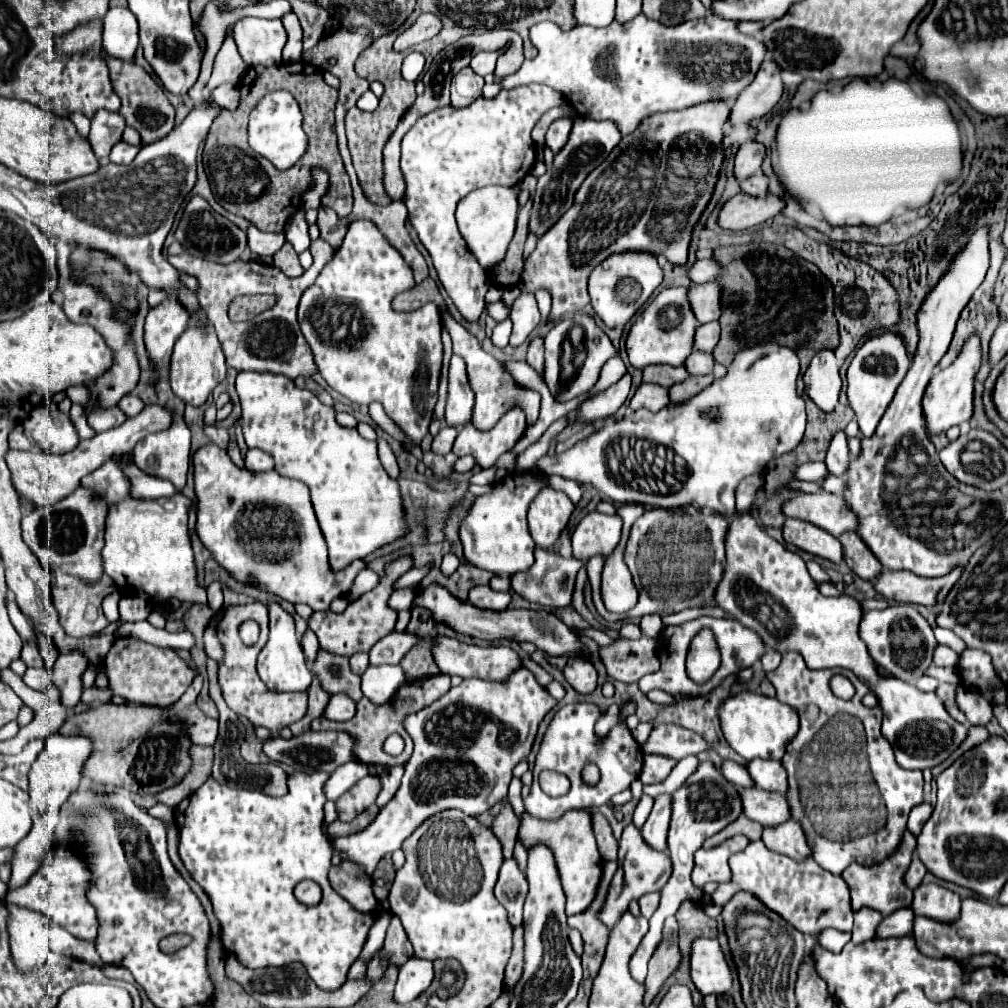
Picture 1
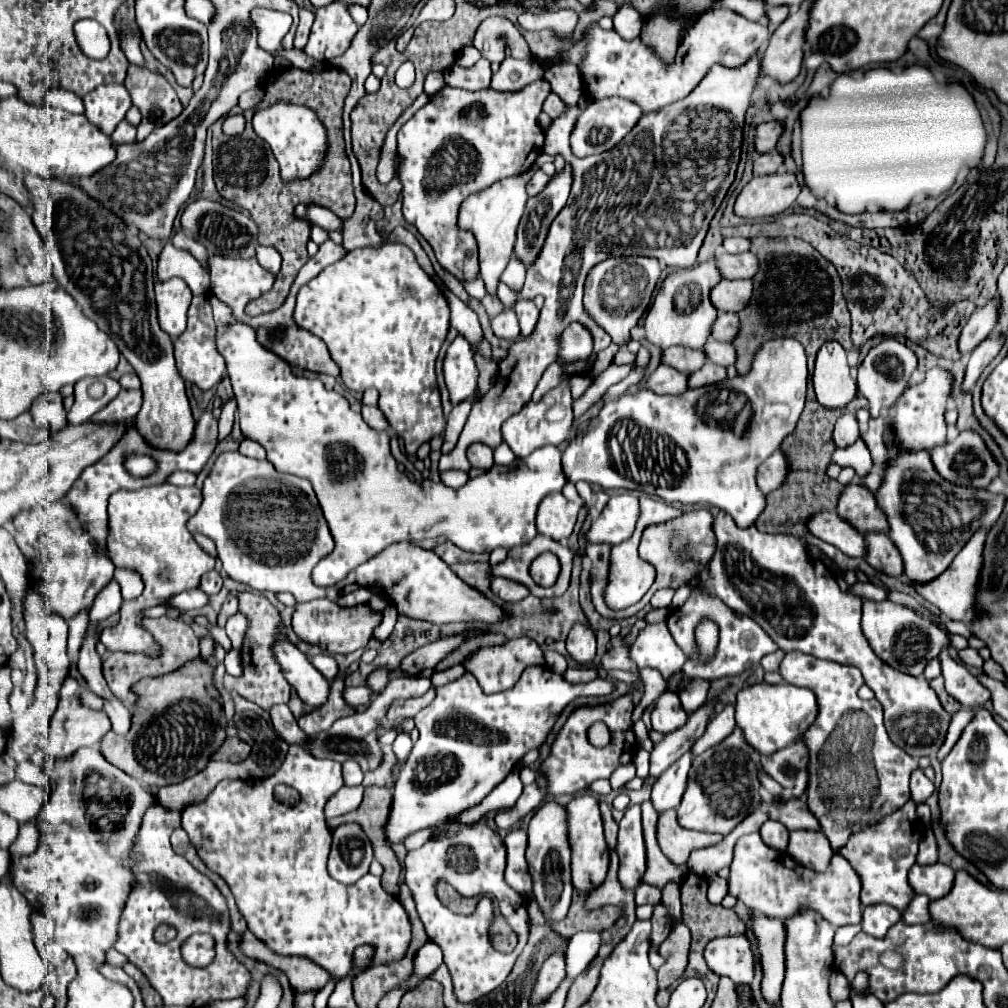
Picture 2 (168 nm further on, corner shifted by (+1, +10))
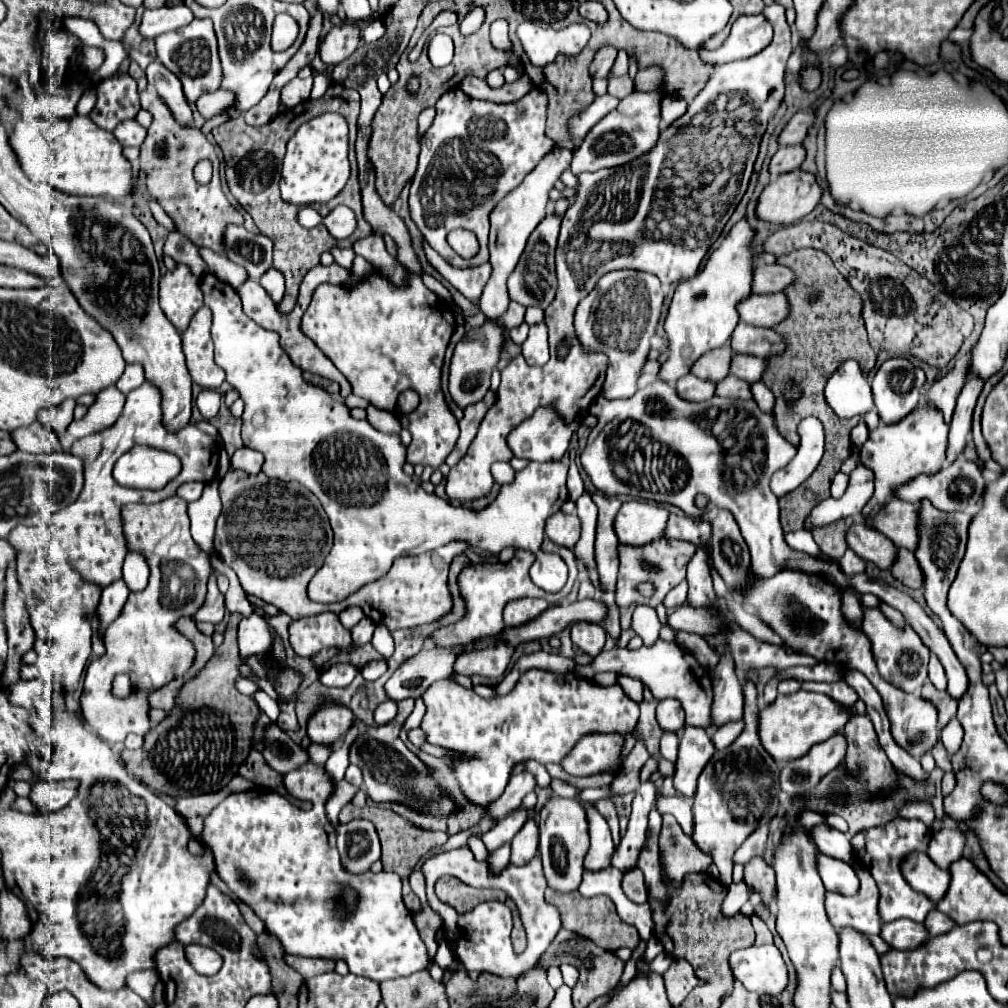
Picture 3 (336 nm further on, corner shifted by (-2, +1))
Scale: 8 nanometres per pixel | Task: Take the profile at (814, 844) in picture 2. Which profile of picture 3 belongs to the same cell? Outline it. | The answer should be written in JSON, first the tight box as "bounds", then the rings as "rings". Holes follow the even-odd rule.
{"bounds":[818,855,858,895],"rings":[[[818,855],[818,871],[826,891],[842,895],[858,893],[858,875],[850,863],[842,863],[840,859],[832,859],[828,855]]]}

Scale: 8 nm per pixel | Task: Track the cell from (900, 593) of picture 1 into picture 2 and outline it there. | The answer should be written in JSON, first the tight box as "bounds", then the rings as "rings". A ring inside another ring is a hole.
{"bounds":[911,530,987,620],"rings":[[[979,530],[975,536],[963,546],[963,550],[955,556],[951,566],[939,574],[939,578],[927,582],[927,584],[911,584],[927,602],[937,606],[945,616],[951,620],[973,620],[977,610],[973,608],[973,598],[975,598],[975,588],[977,588],[977,578],[979,578],[979,568],[981,568],[981,552],[983,552],[983,542],[985,542],[987,532]]]}

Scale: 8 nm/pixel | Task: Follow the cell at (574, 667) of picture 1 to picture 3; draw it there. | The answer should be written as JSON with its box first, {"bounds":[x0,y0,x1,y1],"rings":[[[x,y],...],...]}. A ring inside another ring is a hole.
{"bounds":[572,621,606,657],"rings":[[[578,621],[572,625],[572,643],[578,645],[590,657],[596,657],[606,641],[606,631],[598,623]]]}

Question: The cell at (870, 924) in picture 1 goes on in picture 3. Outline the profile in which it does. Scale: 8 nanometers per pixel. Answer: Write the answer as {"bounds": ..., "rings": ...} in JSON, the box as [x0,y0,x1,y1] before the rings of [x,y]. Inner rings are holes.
{"bounds":[880,919,930,949],"rings":[[[898,919],[894,923],[884,923],[880,937],[894,949],[918,949],[930,937],[924,923],[914,923],[910,919]]]}

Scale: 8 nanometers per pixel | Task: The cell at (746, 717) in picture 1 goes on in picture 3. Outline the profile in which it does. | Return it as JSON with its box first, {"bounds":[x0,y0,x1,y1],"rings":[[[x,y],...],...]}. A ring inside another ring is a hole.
{"bounds":[758,691,866,761],"rings":[[[798,691],[792,695],[778,695],[778,699],[760,711],[758,723],[760,723],[760,741],[764,749],[776,759],[776,761],[790,761],[806,755],[812,745],[822,743],[836,735],[852,715],[864,715],[866,707],[859,699],[852,707],[842,707],[840,703],[834,703],[828,695],[822,693],[810,693],[810,691]]]}

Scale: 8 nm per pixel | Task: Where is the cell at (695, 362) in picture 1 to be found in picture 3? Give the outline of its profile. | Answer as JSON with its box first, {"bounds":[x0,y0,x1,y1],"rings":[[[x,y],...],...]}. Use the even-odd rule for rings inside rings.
{"bounds":[730,355,766,383],"rings":[[[734,355],[730,371],[748,383],[756,383],[762,379],[766,371],[766,361],[754,355]]]}

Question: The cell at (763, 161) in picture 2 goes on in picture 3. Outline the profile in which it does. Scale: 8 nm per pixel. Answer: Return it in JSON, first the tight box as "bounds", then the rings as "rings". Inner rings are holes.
{"bounds":[770,145,806,177],"rings":[[[784,145],[772,157],[772,161],[770,161],[770,173],[772,173],[772,177],[776,177],[780,173],[798,169],[804,159],[806,159],[804,145]]]}

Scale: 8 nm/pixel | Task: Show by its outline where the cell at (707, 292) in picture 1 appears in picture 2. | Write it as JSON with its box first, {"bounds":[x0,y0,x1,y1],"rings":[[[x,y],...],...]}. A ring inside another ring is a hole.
{"bounds":[711,280,751,312],"rings":[[[721,280],[711,288],[711,302],[719,312],[735,312],[731,308],[745,308],[751,298],[751,280]]]}

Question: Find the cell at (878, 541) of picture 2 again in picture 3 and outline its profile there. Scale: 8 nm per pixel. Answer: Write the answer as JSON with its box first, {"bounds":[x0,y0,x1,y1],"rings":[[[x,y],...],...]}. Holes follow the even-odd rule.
{"bounds":[890,549,922,589],"rings":[[[898,549],[896,563],[892,565],[890,571],[906,587],[910,587],[910,589],[922,589],[922,569],[918,567],[918,561],[914,559],[912,551]]]}

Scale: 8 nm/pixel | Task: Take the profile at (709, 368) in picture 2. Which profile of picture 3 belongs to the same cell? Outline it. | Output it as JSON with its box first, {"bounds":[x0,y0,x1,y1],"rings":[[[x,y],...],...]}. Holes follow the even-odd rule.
{"bounds":[716,375,752,399],"rings":[[[730,375],[726,377],[722,383],[718,383],[718,389],[716,389],[718,395],[722,397],[734,397],[734,399],[752,399],[752,391],[750,391],[750,383],[738,379],[736,375]]]}

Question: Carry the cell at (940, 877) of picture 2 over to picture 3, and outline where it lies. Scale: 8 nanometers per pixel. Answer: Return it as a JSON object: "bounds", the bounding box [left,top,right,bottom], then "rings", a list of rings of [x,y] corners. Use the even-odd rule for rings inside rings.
{"bounds":[902,851,950,903],"rings":[[[920,851],[906,855],[902,861],[902,875],[912,889],[928,895],[936,903],[944,897],[950,885],[950,873],[946,869],[940,869],[926,853]]]}

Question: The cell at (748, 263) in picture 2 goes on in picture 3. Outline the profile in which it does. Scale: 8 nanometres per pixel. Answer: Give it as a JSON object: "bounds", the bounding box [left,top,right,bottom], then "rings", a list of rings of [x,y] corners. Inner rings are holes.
{"bounds":[752,263,794,295],"rings":[[[758,263],[754,267],[754,281],[752,281],[752,291],[762,295],[762,293],[778,293],[784,291],[794,283],[794,273],[784,267],[784,265],[764,265]]]}

